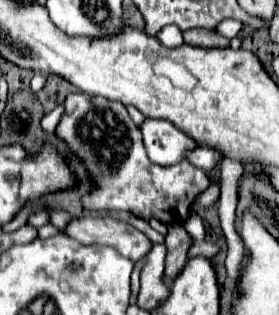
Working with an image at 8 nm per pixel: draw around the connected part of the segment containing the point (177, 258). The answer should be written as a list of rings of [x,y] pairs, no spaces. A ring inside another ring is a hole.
[[[171,225],[169,233],[165,237],[165,245],[167,245],[165,277],[167,277],[167,281],[171,281],[181,273],[181,269],[183,269],[183,265],[187,261],[189,247],[193,245],[193,239],[183,229],[183,225]]]

